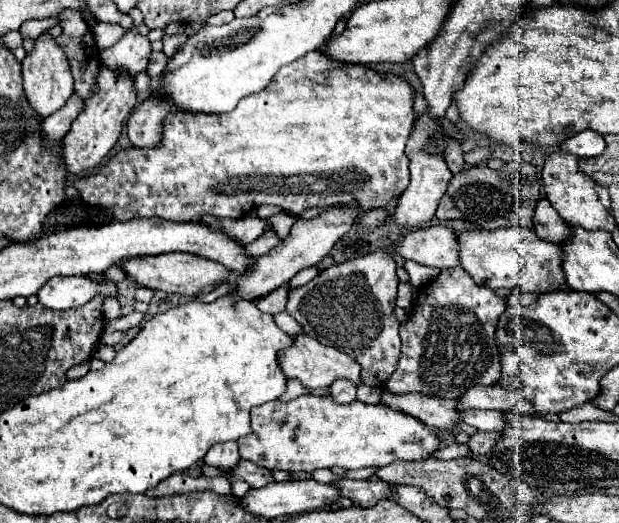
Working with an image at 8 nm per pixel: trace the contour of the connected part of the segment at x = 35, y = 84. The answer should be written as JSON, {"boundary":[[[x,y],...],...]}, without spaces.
{"boundary":[[[41,35],[37,39],[35,49],[25,55],[25,59],[21,61],[21,73],[23,73],[25,97],[39,119],[45,119],[57,109],[61,109],[65,101],[69,101],[69,97],[73,95],[73,77],[65,53],[61,51],[61,47],[57,47],[55,39],[49,35]]]}

